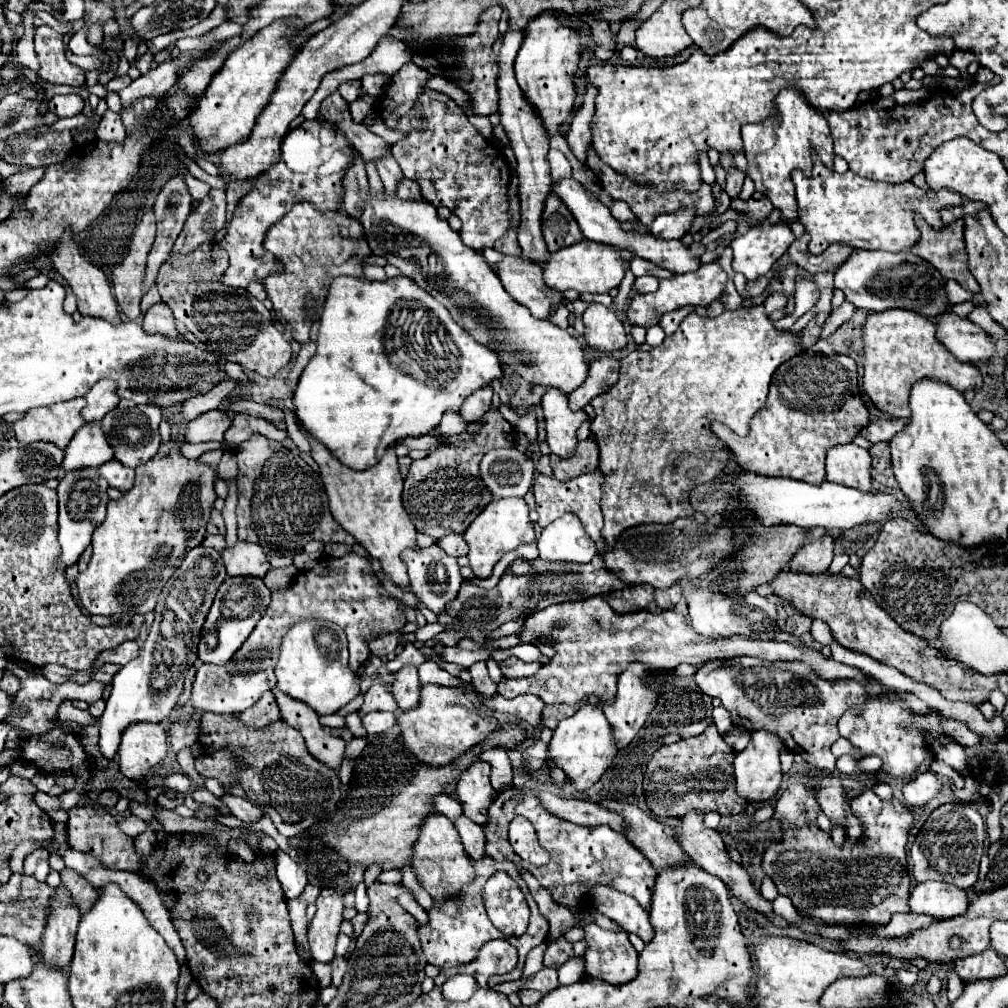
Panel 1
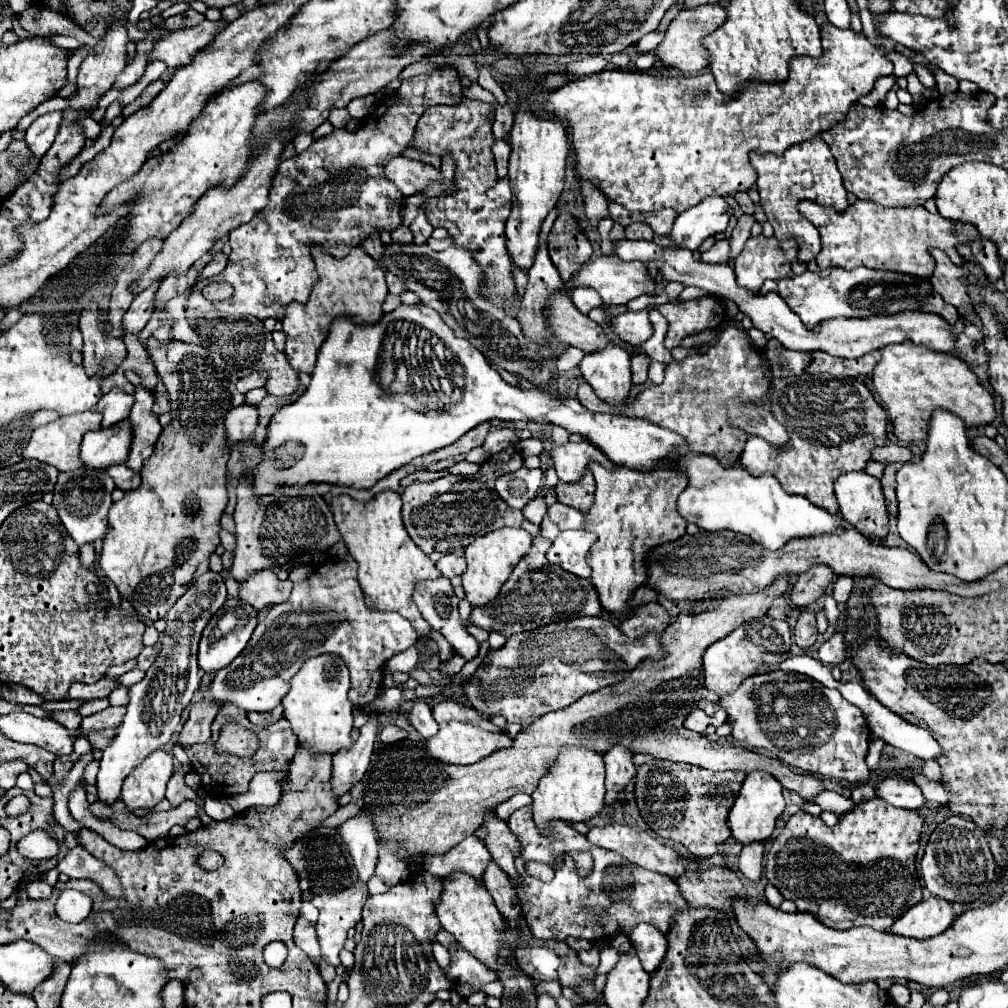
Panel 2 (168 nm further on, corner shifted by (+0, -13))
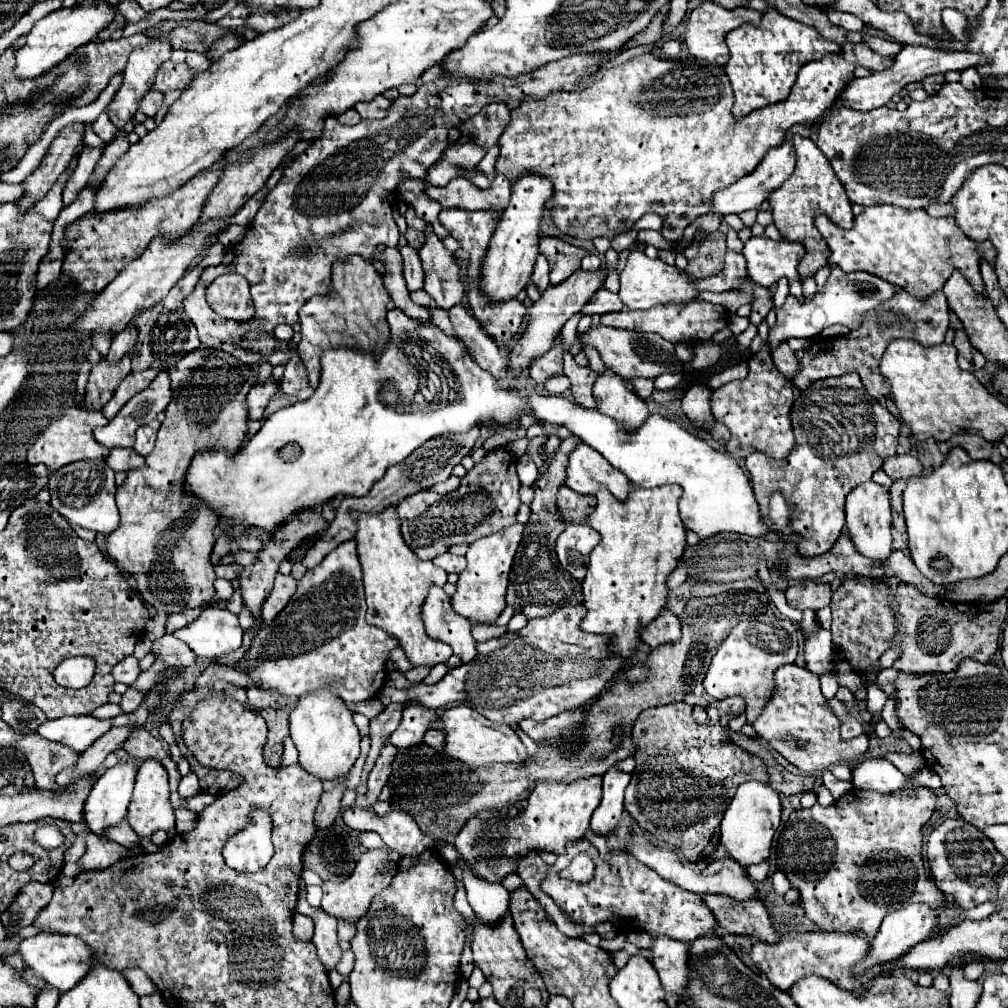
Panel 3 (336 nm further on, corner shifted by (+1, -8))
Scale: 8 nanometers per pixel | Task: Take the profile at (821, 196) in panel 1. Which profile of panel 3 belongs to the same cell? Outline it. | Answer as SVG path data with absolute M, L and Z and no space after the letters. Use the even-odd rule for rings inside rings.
M870 206L866 208L860 216L856 216L854 228L852 230L842 230L836 224L832 224L826 216L818 216L816 218L816 226L820 230L820 234L824 236L824 240L828 242L830 248L830 264L842 268L844 272L856 272L856 270L864 270L868 274L874 274L902 290L906 290L908 294L926 300L930 298L934 292L942 290L944 282L952 276L954 270L960 270L960 274L972 284L972 288L976 290L978 296L984 296L984 282L980 276L980 260L984 258L986 262L990 262L994 266L996 260L996 248L990 242L974 242L968 240L966 234L956 228L956 220L954 218L932 218L928 216L926 210L904 210L904 208L896 208L896 206Z

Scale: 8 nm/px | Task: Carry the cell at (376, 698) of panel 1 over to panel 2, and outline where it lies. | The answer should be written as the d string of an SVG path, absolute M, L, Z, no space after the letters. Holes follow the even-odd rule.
M371 713L367 723L359 729L359 739L353 743L353 747L349 751L337 751L337 755L333 755L331 785L337 797L347 793L365 775L373 753L373 743L379 729L383 727L383 721L385 717L381 713Z

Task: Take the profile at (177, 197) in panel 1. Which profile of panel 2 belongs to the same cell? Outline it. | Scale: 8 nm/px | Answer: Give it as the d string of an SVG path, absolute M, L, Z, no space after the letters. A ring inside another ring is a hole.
M151 283L149 289L145 289L133 297L133 303L123 317L123 325L125 325L127 333L141 331L145 327L145 323L149 321L149 317L153 313L153 299L155 299L157 287L159 287L159 283Z

